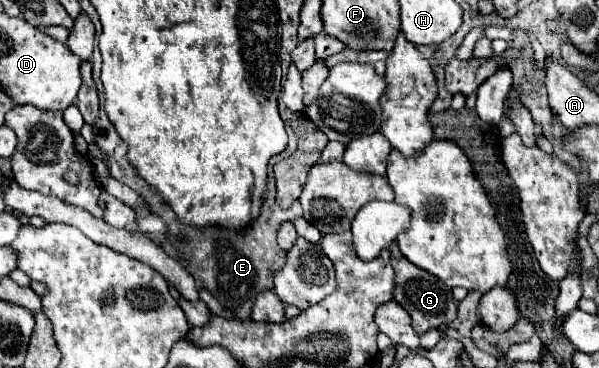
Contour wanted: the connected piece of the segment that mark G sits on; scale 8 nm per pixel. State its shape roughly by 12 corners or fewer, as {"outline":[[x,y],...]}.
{"outline":[[391,246],[393,298],[417,334],[457,318],[451,288]]}

